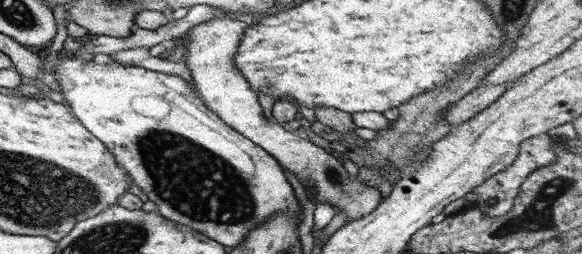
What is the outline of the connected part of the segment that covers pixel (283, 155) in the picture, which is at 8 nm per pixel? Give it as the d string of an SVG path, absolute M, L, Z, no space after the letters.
M219 17L200 24L186 33L188 44L183 62L190 69L190 75L203 103L228 126L266 150L282 168L294 173L305 188L311 187L312 193L316 195L316 202L330 201L336 207L336 211L345 212L346 223L370 214L384 199L380 190L374 188L374 183L352 180L343 164L332 154L300 135L286 131L280 123L270 121L264 116L257 94L246 82L246 76L242 76L242 72L234 64L234 53L238 51L246 28L244 22Z

